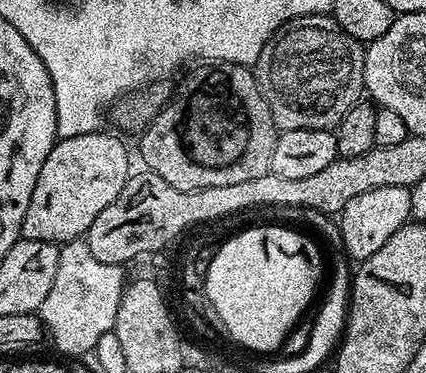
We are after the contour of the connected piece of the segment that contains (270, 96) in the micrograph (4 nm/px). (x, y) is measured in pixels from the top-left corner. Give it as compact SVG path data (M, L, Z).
M302 17L283 25L262 47L254 72L260 84L262 95L270 107L277 130L285 129L326 129L335 130L342 115L350 111L361 100L364 88L365 46L345 35L335 24L319 25L319 20Z

